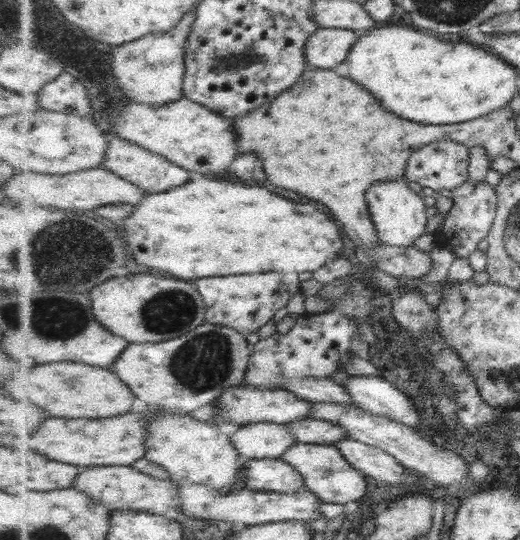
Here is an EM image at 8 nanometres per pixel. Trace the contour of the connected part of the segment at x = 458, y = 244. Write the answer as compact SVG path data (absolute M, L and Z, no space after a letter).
M469 178L463 186L452 191L453 205L447 212L442 226L442 232L448 241L445 241L446 249L452 251L457 257L469 257L477 251L479 243L486 239L491 231L498 210L498 195L496 189L489 183L477 183Z

